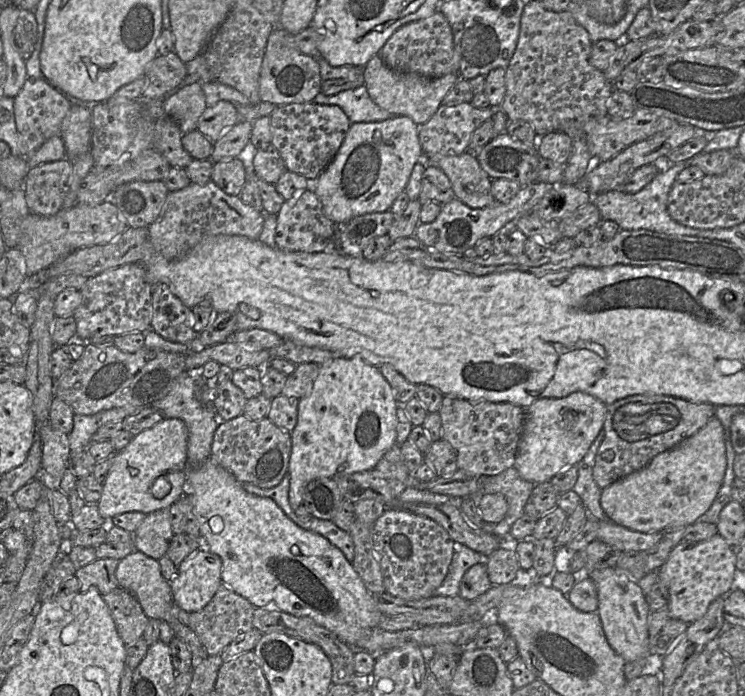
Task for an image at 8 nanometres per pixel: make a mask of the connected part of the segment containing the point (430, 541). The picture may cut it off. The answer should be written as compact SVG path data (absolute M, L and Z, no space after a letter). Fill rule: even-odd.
M387 508L374 523L372 539L385 592L394 597L405 600L430 598L449 572L455 542L432 519L404 509Z

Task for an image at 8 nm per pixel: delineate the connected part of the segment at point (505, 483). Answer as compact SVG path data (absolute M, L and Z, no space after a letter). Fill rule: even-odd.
M516 468L487 477L478 477L478 493L466 498L476 500L485 494L502 494L508 502L508 511L499 523L483 523L481 529L499 539L509 539L512 525L524 514L524 507L535 484L523 479Z

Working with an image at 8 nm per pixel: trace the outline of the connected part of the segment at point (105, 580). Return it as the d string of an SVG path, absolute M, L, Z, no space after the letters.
M97 558L93 562L76 569L75 576L80 583L80 592L87 592L92 586L98 588L101 595L110 593L119 587L116 569L119 560Z

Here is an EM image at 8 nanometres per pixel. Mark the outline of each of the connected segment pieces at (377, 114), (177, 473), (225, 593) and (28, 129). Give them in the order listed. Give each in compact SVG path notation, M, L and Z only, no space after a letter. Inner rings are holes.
M364 84L331 96L325 95L320 91L313 99L313 102L339 106L351 123L377 122L397 116L375 104Z
M163 418L149 429L135 435L131 442L121 451L114 454L109 473L103 482L101 498L98 501L100 515L108 520L115 515L126 512L149 514L158 510L167 510L179 498L189 493L187 482L187 444L188 429L181 419Z
M222 583L214 597L202 610L191 613L189 627L204 645L207 655L217 656L239 635L254 628L255 609L256 607L246 598Z
M28 77L14 98L14 117L22 157L31 156L44 142L53 136L60 136L61 124L71 108L68 98L44 78Z

